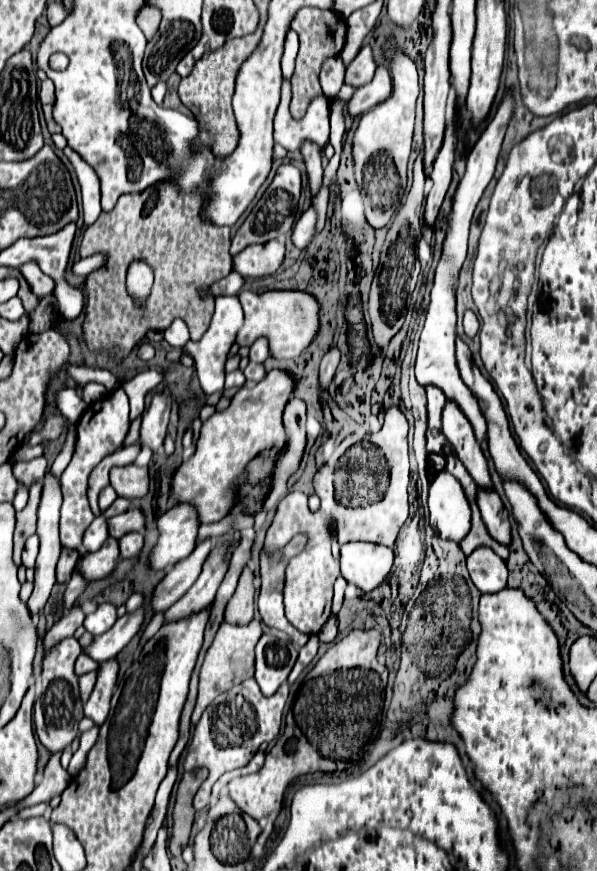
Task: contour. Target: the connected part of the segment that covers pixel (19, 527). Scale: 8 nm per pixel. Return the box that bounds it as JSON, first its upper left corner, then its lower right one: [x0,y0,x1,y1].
[14,482,42,566]

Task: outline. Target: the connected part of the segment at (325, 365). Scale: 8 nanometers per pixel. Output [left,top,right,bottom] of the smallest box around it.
[320,348,340,392]

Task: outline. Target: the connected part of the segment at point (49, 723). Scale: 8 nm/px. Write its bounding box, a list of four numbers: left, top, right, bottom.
[34,638,84,754]

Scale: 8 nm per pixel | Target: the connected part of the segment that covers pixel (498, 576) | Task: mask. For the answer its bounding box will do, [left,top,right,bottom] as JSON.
[468,546,508,594]

